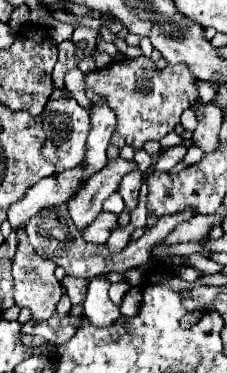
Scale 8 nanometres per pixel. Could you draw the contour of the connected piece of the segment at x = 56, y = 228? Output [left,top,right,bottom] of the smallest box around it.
[26,206,194,280]

